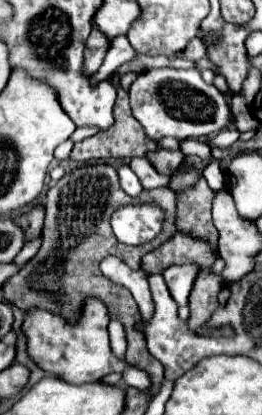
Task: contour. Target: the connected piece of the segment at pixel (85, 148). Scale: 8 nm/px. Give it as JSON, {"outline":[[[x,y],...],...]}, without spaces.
{"outline":[[[111,77],[111,83],[115,85],[117,89],[117,101],[115,101],[115,109],[113,109],[113,115],[115,115],[115,123],[109,127],[109,131],[99,131],[97,135],[89,137],[89,139],[83,139],[81,143],[75,143],[73,145],[73,151],[71,151],[71,159],[73,161],[91,161],[91,159],[131,159],[131,157],[145,157],[149,151],[155,151],[157,149],[157,143],[155,141],[149,141],[149,137],[145,137],[141,125],[137,125],[137,121],[133,121],[133,115],[131,115],[131,109],[129,109],[129,95],[127,91],[119,85],[119,77]]]}

